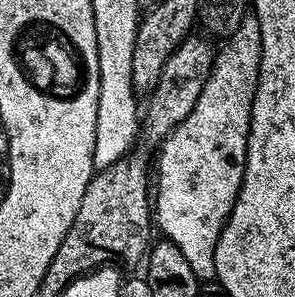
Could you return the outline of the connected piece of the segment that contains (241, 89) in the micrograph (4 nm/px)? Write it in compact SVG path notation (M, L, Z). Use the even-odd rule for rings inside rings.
M246 16L242 20L242 24L238 28L238 32L234 32L229 38L223 39L222 45L216 50L216 59L212 62L212 71L206 80L206 88L202 88L202 96L198 96L198 104L194 104L194 112L190 112L190 116L186 116L186 120L182 120L171 130L168 137L164 139L159 147L160 154L160 175L154 178L154 222L167 241L172 242L178 248L182 248L182 256L186 256L186 260L190 263L190 268L194 268L197 279L204 278L215 279L217 277L216 265L214 264L214 252L218 244L218 236L222 232L222 228L226 224L226 220L230 216L230 212L236 203L236 197L240 191L240 185L244 179L244 161L246 160L246 148L248 147L248 129L250 128L250 120L252 119L252 105L256 99L256 85L258 84L258 76L260 75L260 65L262 64L262 32L260 25L255 16Z

